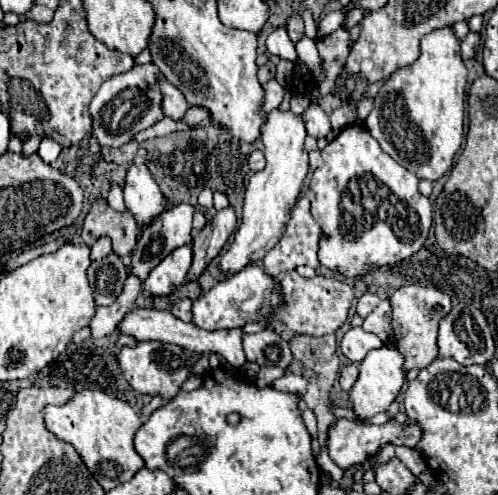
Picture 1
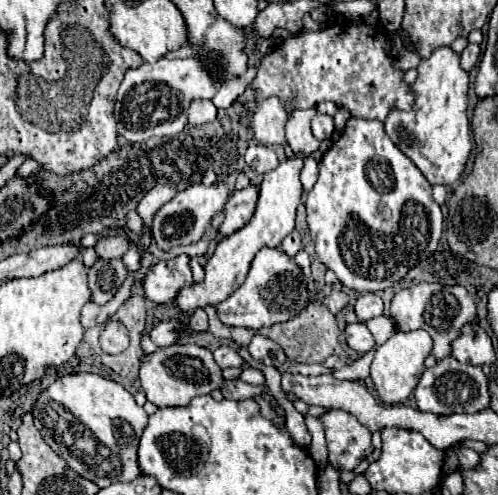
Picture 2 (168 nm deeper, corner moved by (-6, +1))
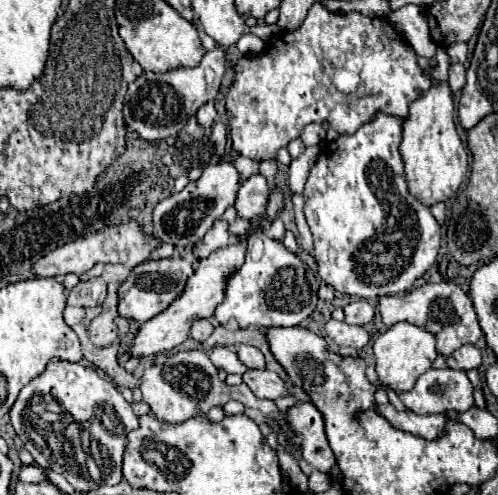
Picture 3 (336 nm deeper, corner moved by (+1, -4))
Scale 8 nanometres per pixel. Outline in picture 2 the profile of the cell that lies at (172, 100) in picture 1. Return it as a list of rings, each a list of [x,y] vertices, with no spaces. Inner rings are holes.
[[[197,100],[195,104],[191,104],[191,112],[189,112],[189,124],[193,126],[201,126],[205,122],[213,122],[217,118],[217,108],[211,100]]]

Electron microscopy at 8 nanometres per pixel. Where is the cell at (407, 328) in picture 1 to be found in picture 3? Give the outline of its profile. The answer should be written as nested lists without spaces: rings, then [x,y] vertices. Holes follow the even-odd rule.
[[[426,283],[404,295],[380,297],[380,315],[386,327],[406,321],[412,325],[420,325],[422,329],[428,329],[428,333],[436,337],[436,351],[442,357],[448,357],[454,349],[458,349],[464,343],[476,343],[482,335],[472,301],[456,283]]]

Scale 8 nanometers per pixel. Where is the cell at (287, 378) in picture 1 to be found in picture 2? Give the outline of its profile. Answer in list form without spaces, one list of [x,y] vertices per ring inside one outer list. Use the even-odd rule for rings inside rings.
[[[252,367],[245,368],[245,370],[241,372],[239,379],[254,386],[263,386],[265,382],[263,374],[259,370]]]

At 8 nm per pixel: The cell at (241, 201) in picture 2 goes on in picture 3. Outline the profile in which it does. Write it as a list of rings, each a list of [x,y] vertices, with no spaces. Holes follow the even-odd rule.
[[[252,175],[250,179],[246,179],[240,185],[236,203],[234,203],[238,217],[240,219],[256,219],[266,207],[268,191],[270,191],[270,185],[262,175]]]

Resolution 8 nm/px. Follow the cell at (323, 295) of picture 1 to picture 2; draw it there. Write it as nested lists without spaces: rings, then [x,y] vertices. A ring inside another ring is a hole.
[[[331,292],[327,298],[325,298],[325,306],[335,314],[339,310],[343,310],[349,302],[349,296],[345,292]]]

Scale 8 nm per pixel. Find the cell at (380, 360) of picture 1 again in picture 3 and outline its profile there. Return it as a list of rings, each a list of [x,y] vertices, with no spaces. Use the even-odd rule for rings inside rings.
[[[396,323],[386,333],[382,333],[374,341],[374,357],[376,357],[376,373],[382,385],[390,387],[396,393],[410,391],[416,383],[416,379],[430,369],[432,361],[438,357],[434,347],[434,335],[424,331],[422,327],[410,325],[410,323]]]

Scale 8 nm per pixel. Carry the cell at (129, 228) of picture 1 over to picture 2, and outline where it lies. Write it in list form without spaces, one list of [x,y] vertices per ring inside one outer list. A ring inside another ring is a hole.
[[[107,238],[107,240],[97,242],[95,252],[97,252],[97,258],[113,260],[113,258],[121,258],[129,248],[131,246],[127,244],[125,238]]]

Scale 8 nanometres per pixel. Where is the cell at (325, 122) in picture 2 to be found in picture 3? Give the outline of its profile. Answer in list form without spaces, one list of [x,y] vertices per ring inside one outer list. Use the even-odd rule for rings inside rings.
[[[312,123],[312,125],[306,125],[306,127],[304,127],[300,139],[302,139],[302,143],[304,143],[306,147],[312,147],[312,145],[318,145],[318,143],[322,141],[322,133],[324,133],[324,127]]]

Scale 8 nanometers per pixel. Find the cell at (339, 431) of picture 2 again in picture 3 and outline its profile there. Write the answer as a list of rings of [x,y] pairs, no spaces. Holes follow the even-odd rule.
[[[296,403],[286,415],[292,431],[290,441],[300,447],[304,461],[314,469],[328,473],[336,465],[336,455],[326,439],[324,415],[312,403]]]

